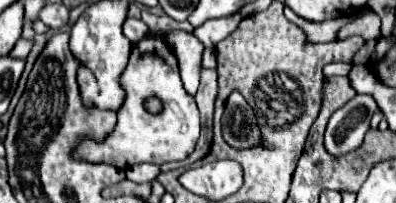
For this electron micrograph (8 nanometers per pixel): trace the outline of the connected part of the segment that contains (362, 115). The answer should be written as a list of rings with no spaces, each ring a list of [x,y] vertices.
[[[356,95],[342,109],[338,109],[326,129],[326,149],[332,155],[344,155],[362,145],[370,119],[378,109],[372,95]]]

